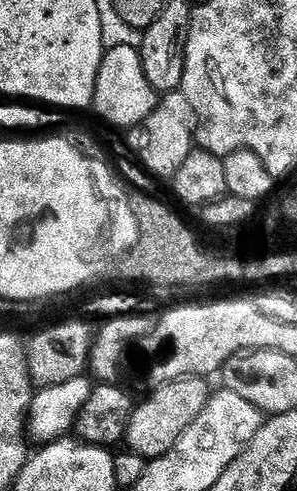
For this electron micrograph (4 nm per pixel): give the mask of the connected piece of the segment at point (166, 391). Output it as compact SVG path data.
M182 378L165 386L155 386L152 394L132 409L125 435L126 449L146 460L165 456L181 440L181 432L201 416L201 408L205 408L209 397L207 384L202 378Z

